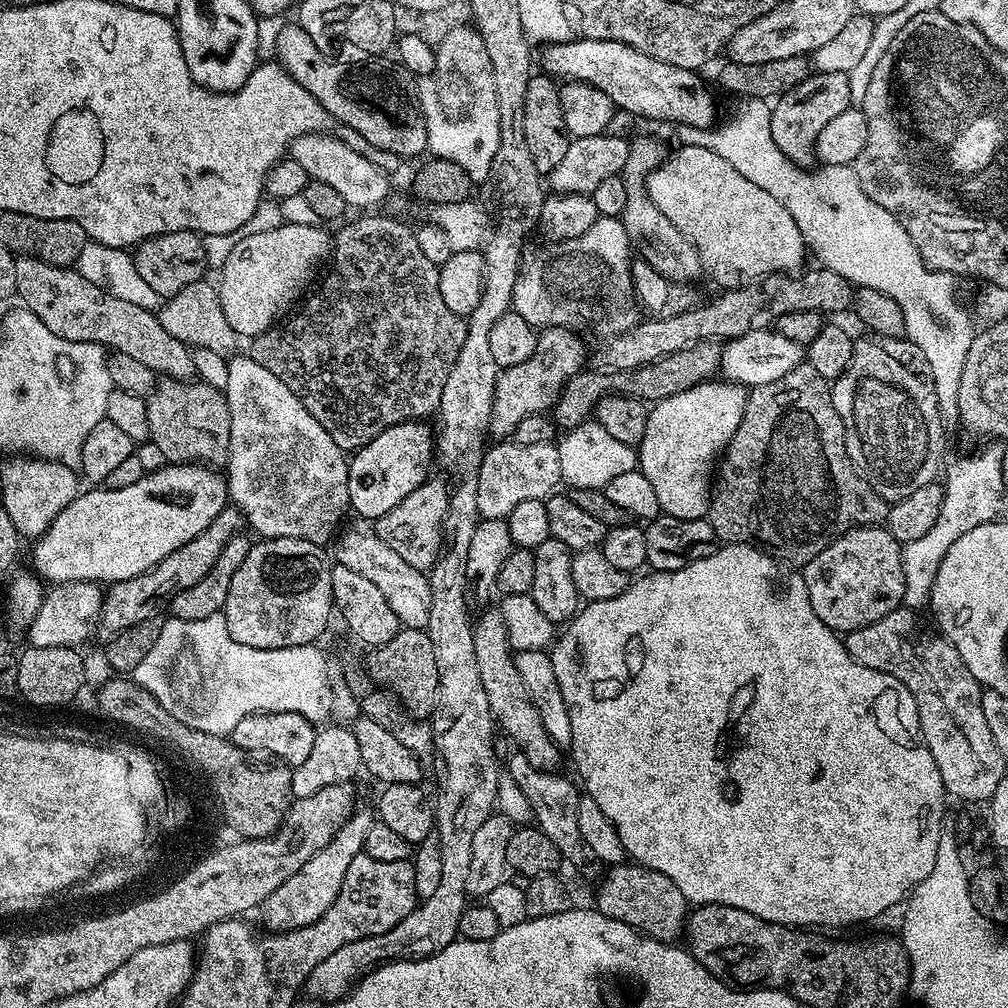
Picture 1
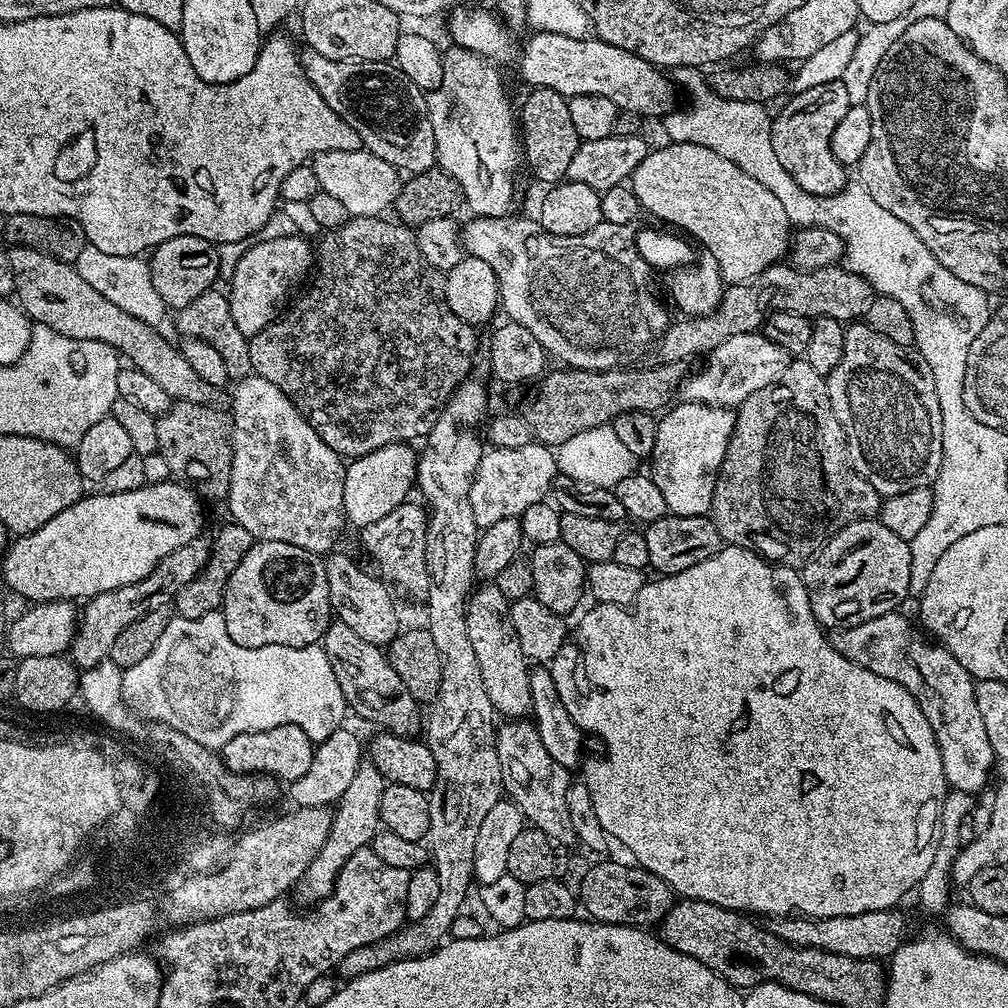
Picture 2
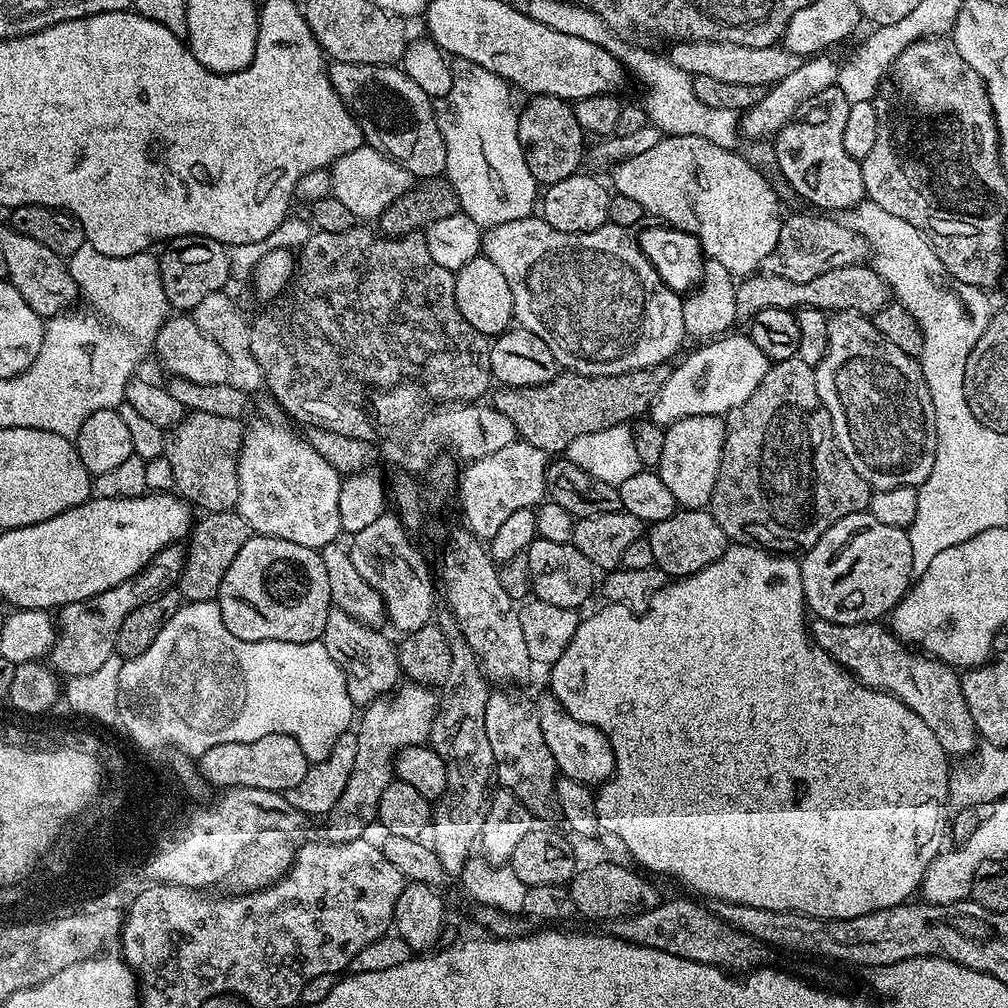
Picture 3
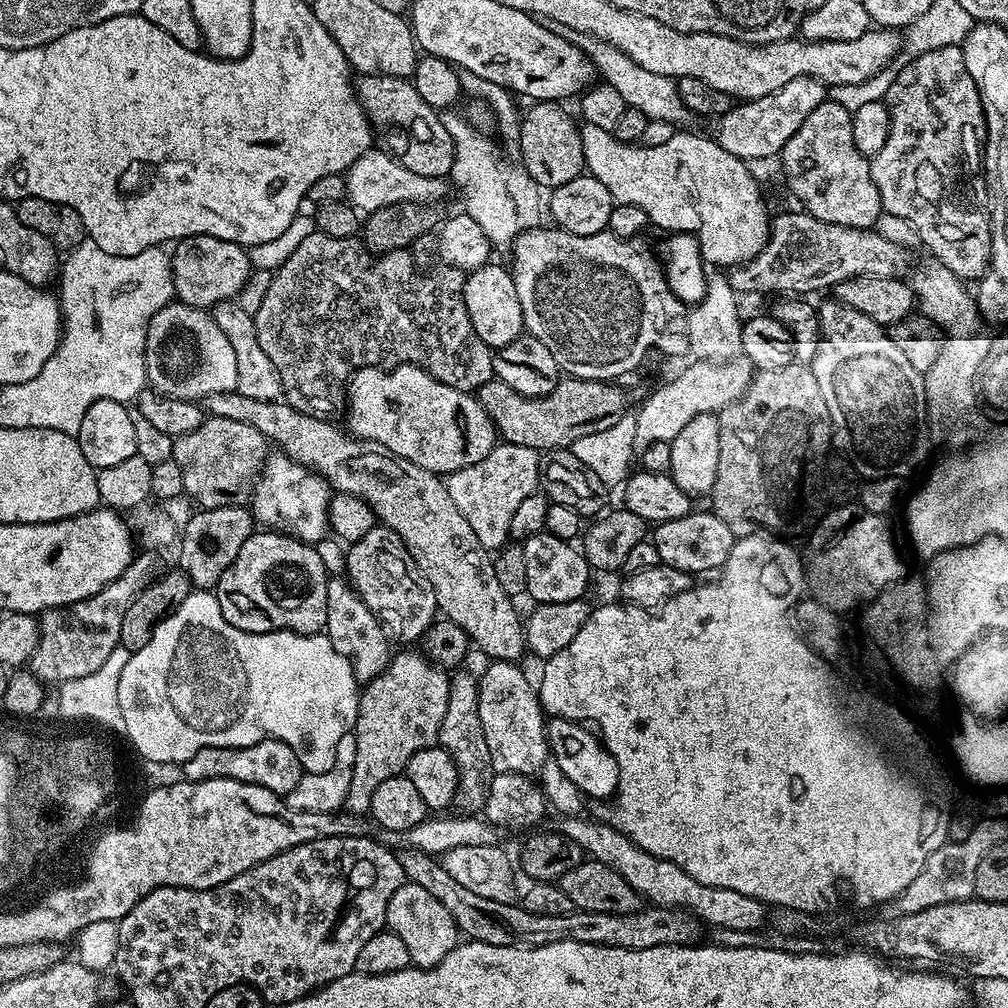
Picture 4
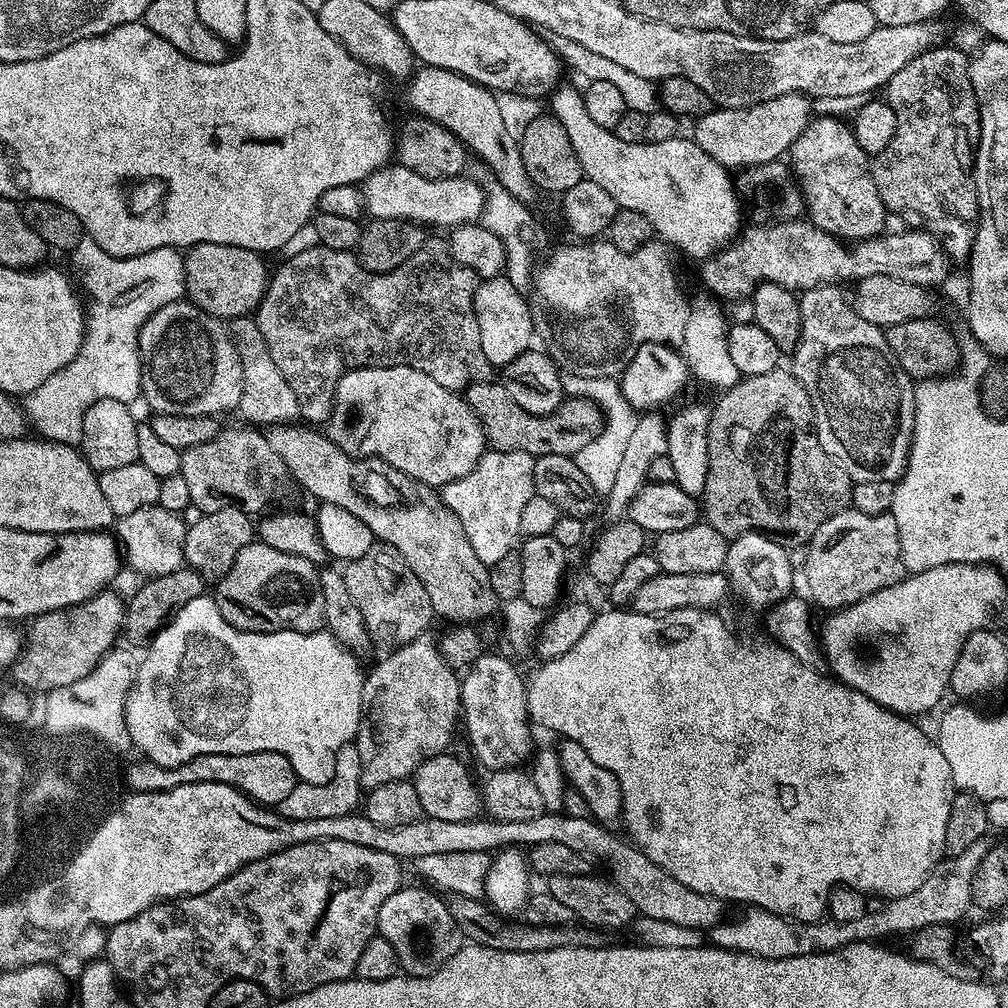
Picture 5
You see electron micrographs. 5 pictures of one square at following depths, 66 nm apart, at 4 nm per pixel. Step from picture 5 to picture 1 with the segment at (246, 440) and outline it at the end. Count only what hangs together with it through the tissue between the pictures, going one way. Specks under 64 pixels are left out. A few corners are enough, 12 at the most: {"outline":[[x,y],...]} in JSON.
{"outline":[[161,379],[150,440],[169,464],[224,466],[230,406],[203,382]]}

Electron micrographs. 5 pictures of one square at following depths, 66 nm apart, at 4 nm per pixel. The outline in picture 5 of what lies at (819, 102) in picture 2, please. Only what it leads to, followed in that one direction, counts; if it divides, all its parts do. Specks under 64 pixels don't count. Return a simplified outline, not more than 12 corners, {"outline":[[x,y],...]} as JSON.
{"outline":[[843,119],[792,143],[806,216],[843,242],[879,237],[870,156]]}

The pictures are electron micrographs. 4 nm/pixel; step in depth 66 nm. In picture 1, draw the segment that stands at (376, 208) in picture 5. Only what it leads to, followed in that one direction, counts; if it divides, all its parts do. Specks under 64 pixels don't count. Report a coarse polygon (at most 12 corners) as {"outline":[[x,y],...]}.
{"outline":[[311,132],[290,159],[342,194],[349,209],[372,210],[388,176],[368,156]]}

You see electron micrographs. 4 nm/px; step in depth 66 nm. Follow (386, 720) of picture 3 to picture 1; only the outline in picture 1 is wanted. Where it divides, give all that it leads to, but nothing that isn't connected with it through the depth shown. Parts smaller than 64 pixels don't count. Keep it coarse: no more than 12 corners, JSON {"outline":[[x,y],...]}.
{"outline":[[371,812],[342,830],[258,909],[269,929],[318,922],[363,853]]}

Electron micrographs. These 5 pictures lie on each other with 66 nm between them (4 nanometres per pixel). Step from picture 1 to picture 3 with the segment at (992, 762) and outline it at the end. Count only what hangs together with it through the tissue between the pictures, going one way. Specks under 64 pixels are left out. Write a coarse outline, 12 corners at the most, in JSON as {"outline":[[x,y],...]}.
{"outline":[[811,621],[814,644],[934,730],[948,757],[978,733],[961,673],[880,622]]}

